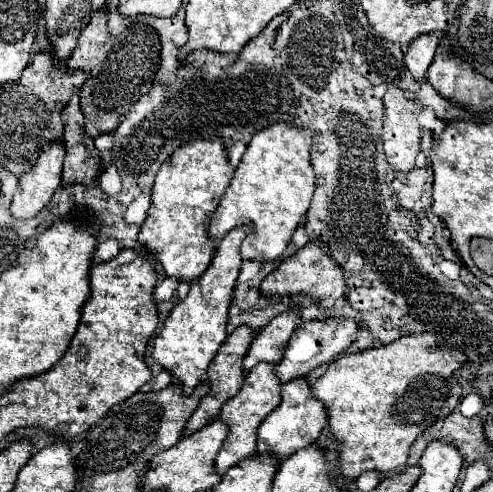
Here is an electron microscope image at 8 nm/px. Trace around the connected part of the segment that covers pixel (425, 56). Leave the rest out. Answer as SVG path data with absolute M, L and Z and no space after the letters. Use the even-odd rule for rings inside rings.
M423 34L405 52L405 66L409 68L409 72L415 80L425 78L427 68L435 58L437 46L439 46L439 38L435 34Z

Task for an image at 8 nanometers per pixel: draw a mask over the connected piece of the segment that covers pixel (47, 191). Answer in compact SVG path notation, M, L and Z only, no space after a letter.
M55 142L47 150L43 150L35 166L23 178L19 178L19 186L11 202L13 218L35 218L51 202L55 190L61 186L63 156L63 144Z

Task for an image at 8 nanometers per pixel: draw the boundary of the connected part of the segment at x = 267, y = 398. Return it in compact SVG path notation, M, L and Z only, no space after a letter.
M257 364L251 368L251 372L247 374L241 390L237 396L233 396L229 402L223 404L219 420L223 420L229 428L227 438L215 458L215 472L219 476L223 476L229 468L233 468L237 462L249 458L255 454L255 442L257 442L257 428L259 424L275 410L275 406L281 402L281 384L277 380L277 376L273 374L273 364Z

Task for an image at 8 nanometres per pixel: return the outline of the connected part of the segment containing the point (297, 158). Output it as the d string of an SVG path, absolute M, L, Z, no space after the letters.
M277 122L257 132L231 178L211 222L207 236L221 240L237 226L249 226L251 234L241 244L241 260L275 262L287 248L293 232L303 222L315 190L315 174L309 164L311 130Z

